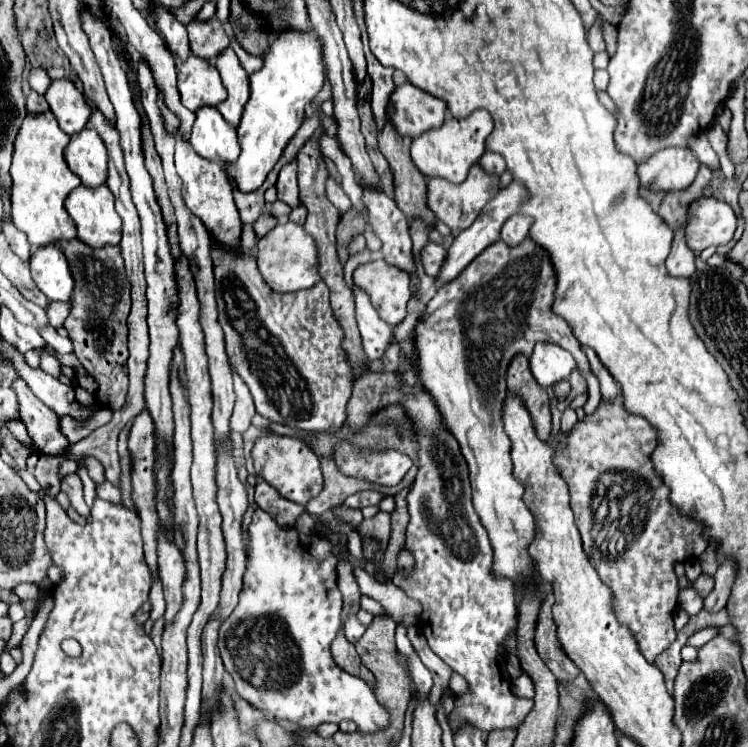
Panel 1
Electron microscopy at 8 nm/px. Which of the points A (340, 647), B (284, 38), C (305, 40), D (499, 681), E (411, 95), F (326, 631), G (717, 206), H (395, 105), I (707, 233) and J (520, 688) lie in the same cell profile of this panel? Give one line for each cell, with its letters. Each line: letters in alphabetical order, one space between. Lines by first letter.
A
B C
D
E H
F
G I
J

